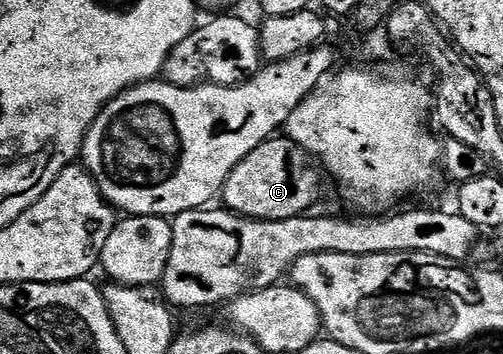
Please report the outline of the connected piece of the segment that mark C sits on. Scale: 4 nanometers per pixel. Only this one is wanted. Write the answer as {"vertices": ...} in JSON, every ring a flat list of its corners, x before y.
{"vertices":[[274,137,263,141,259,149,247,153,247,157,231,169,219,199,225,202,222,203,224,210,232,211,234,215,278,223,306,214,312,203,320,201,321,179,322,172,298,143,288,137]]}

